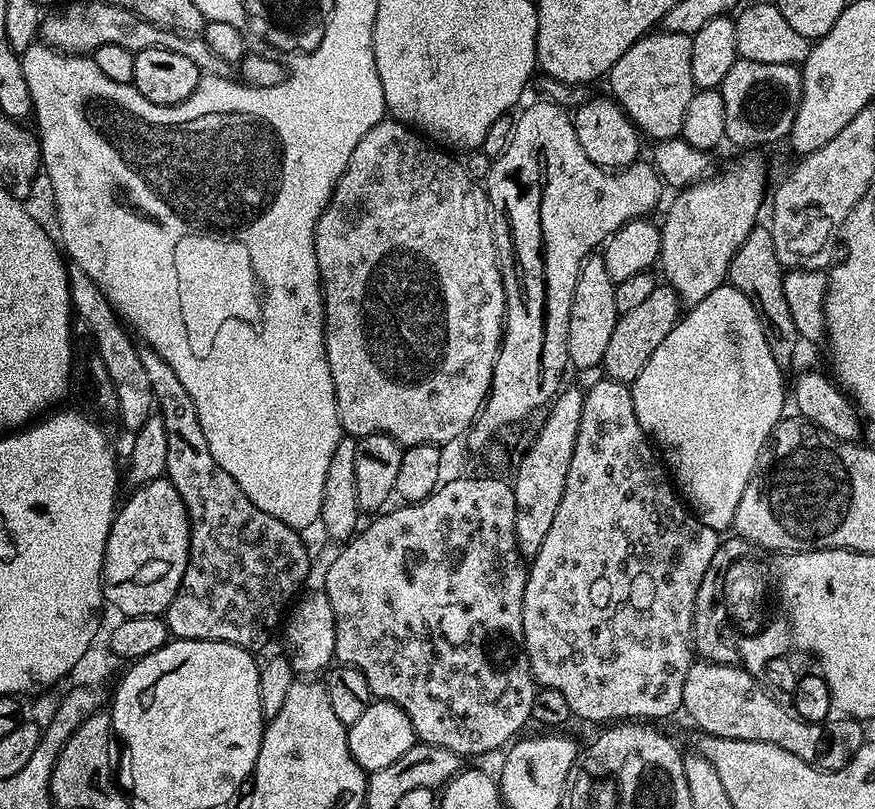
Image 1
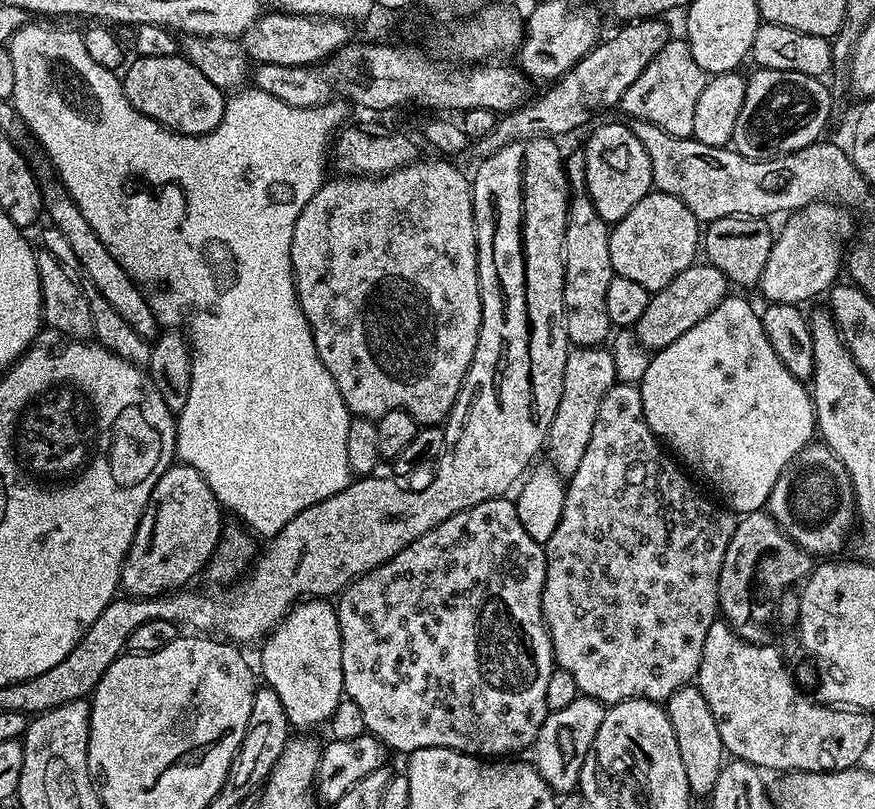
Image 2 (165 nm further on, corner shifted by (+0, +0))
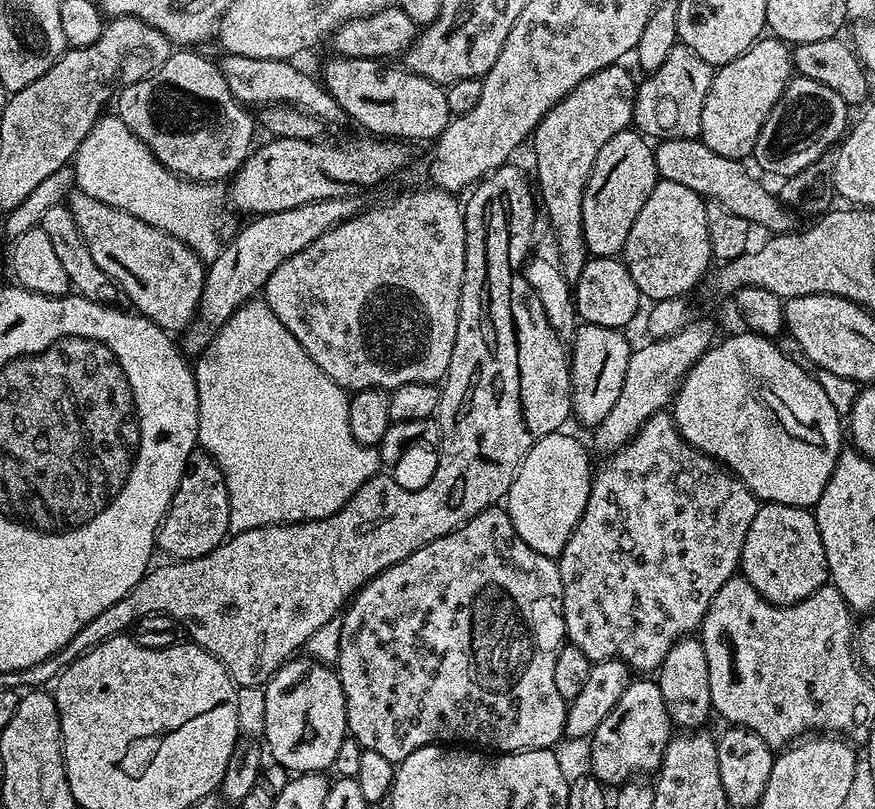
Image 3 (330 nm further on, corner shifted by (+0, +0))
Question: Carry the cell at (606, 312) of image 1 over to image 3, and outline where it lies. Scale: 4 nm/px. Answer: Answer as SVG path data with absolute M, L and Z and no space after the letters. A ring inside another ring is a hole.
M611 64L609 68L583 80L570 95L562 97L540 119L540 125L530 137L532 152L536 155L534 184L543 213L545 210L552 223L550 232L556 237L560 269L570 282L580 277L582 266L590 258L582 226L582 198L586 182L594 170L598 150L602 150L602 146L606 146L614 134L627 132L633 127L637 87L637 81L632 81L631 74L624 66Z

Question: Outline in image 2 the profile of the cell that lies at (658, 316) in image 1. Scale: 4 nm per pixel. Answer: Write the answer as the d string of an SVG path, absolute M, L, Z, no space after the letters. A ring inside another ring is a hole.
M707 262L694 263L682 270L682 274L674 278L674 282L649 295L646 310L634 326L635 336L647 350L659 350L670 346L670 342L682 338L682 334L686 334L690 326L702 322L702 318L706 318L706 314L710 314L714 306L723 302L729 292L730 285L722 270Z

